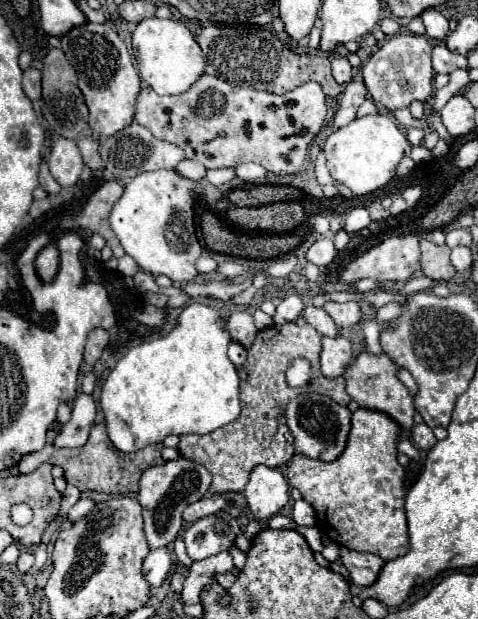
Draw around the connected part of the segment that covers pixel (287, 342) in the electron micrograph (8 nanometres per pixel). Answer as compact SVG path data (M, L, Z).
M288 322L260 330L252 346L246 348L246 368L238 372L242 400L240 416L232 424L226 424L210 434L180 436L180 456L206 466L206 470L212 474L212 494L242 492L248 484L248 474L254 466L266 464L278 468L294 456L294 436L288 430L288 424L284 422L284 408L294 398L294 388L288 388L286 384L286 368L296 356L304 356L312 366L312 380L306 386L308 392L326 394L340 406L348 406L350 396L344 390L344 378L340 376L336 380L328 380L320 372L320 340L320 334L310 324L298 326L294 322Z

